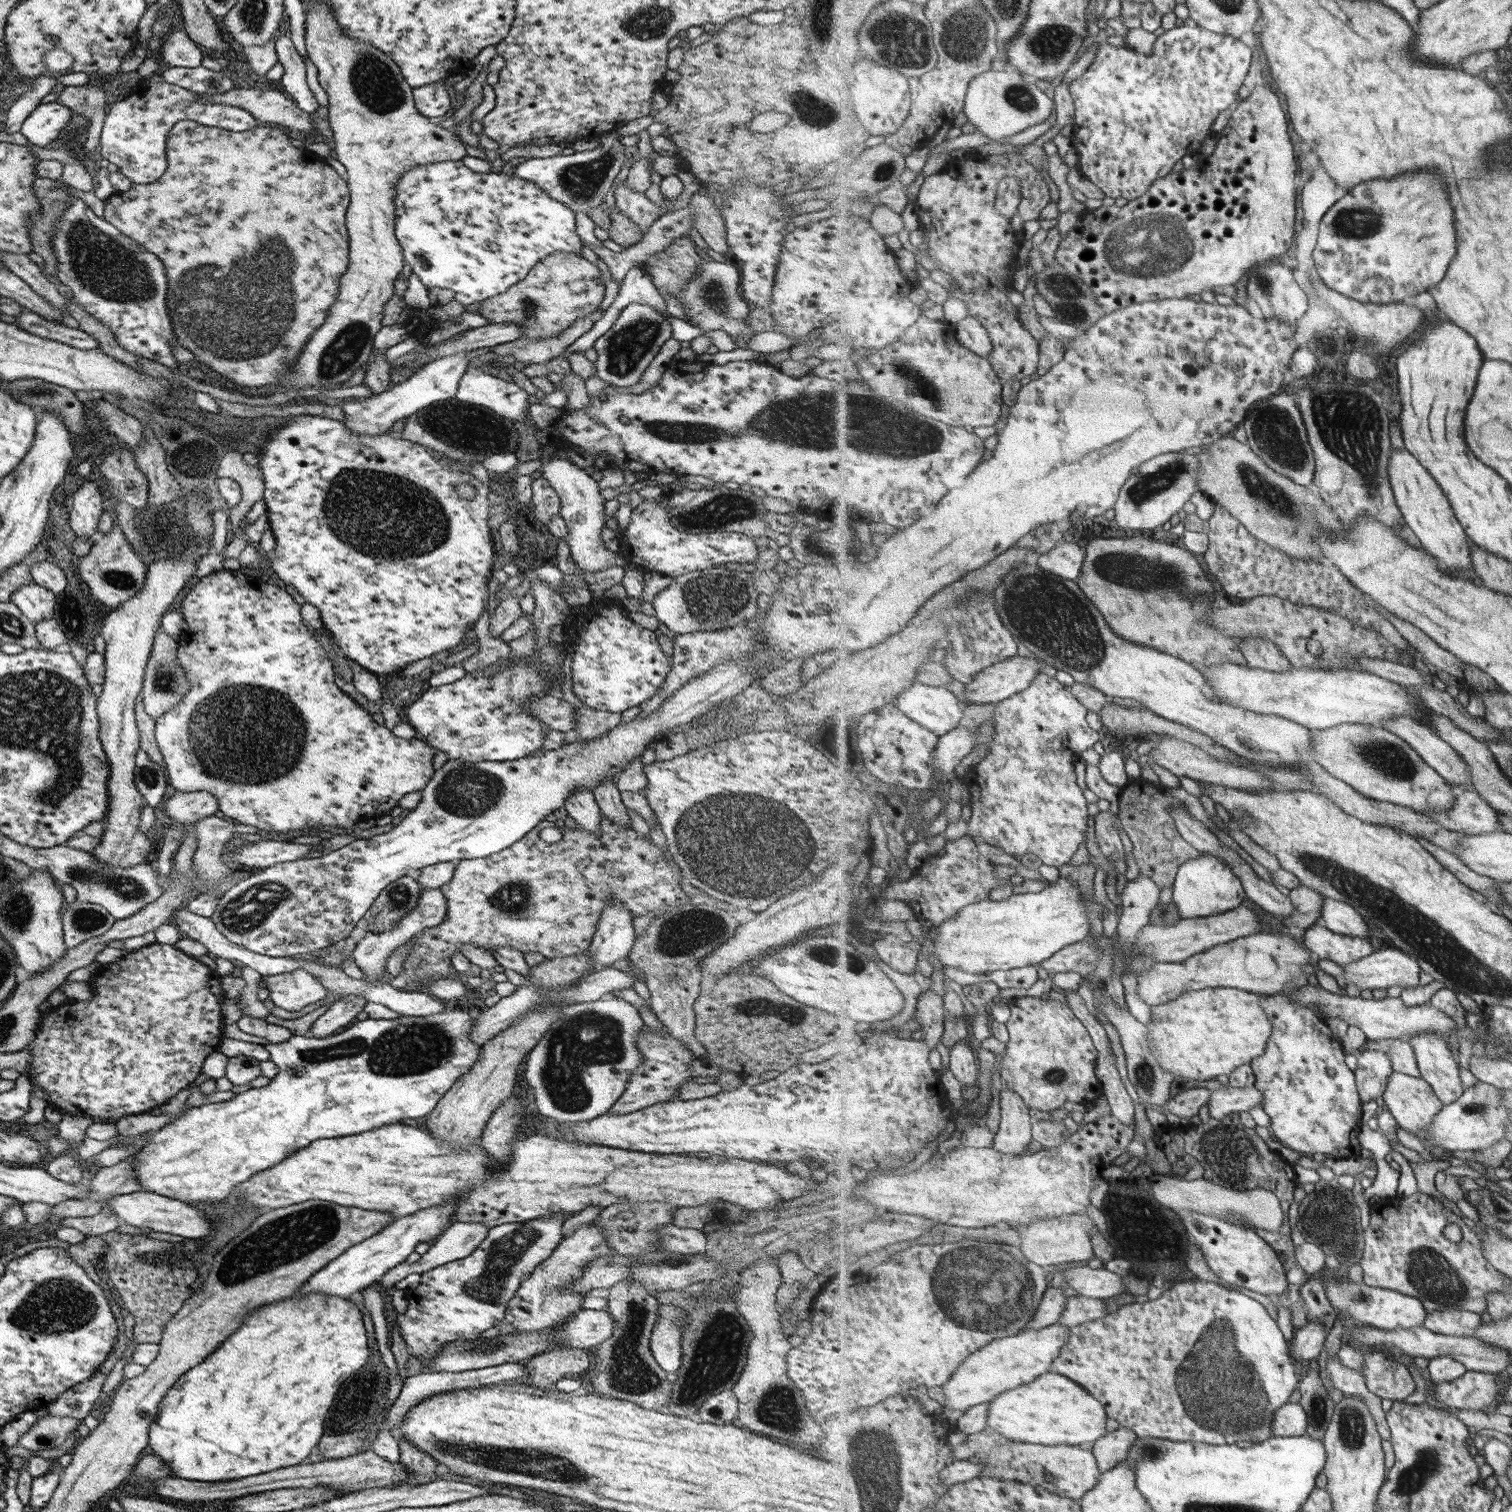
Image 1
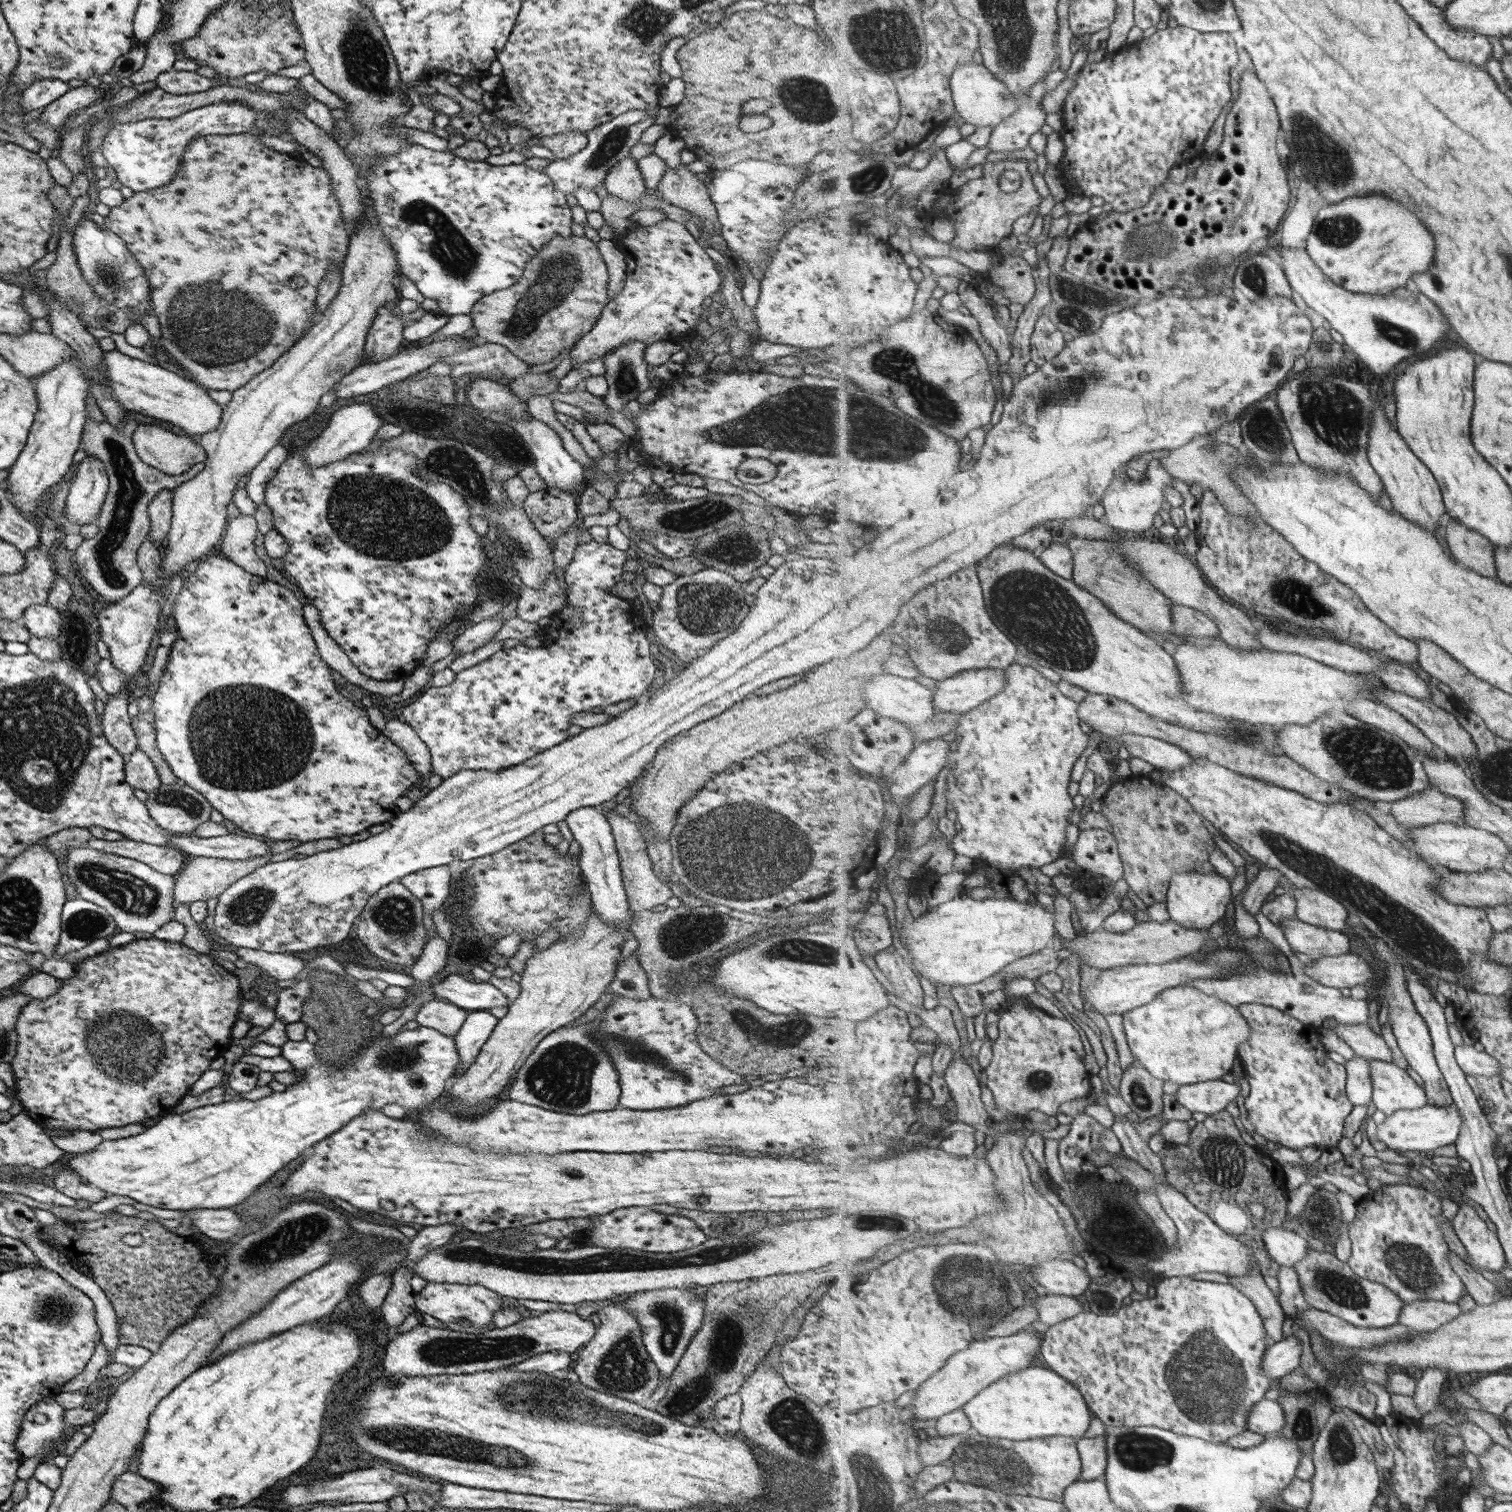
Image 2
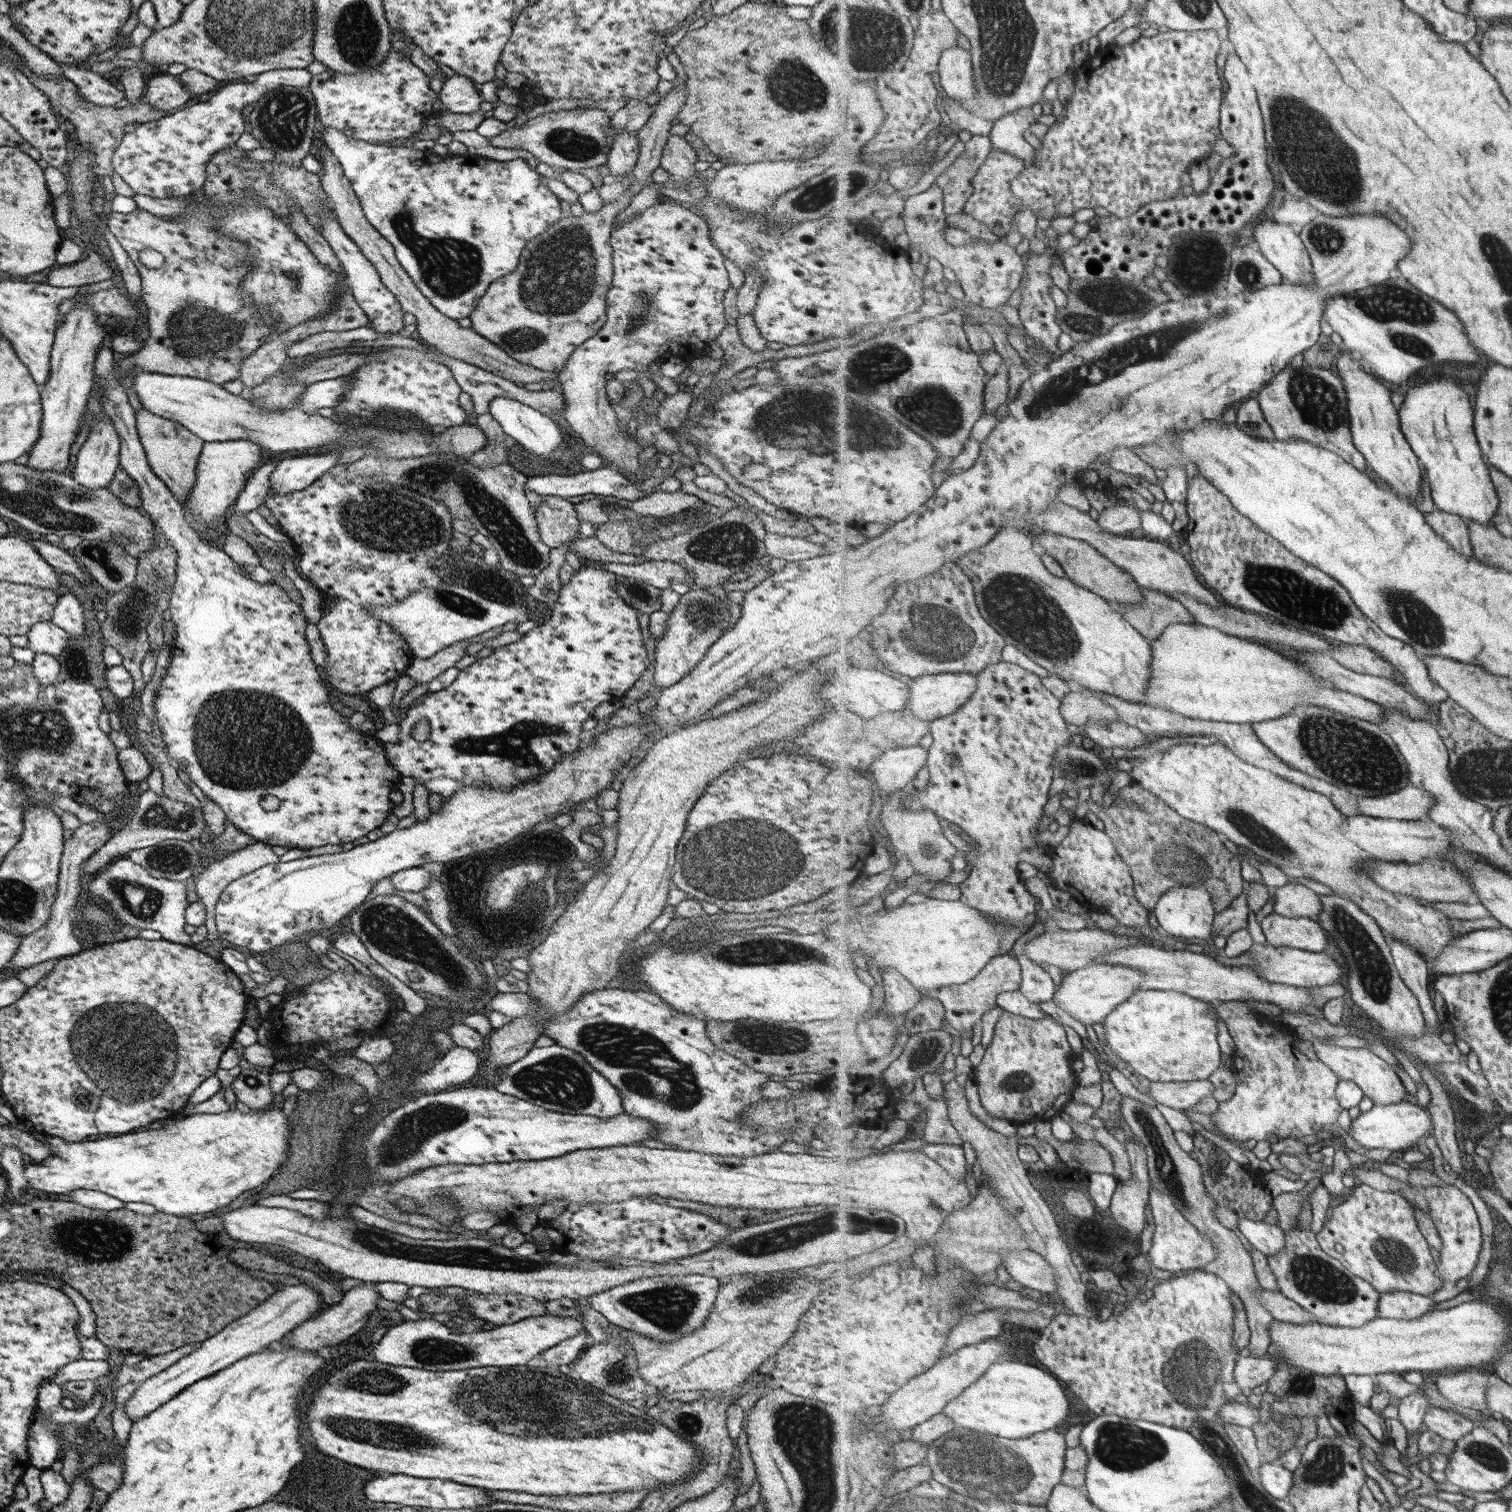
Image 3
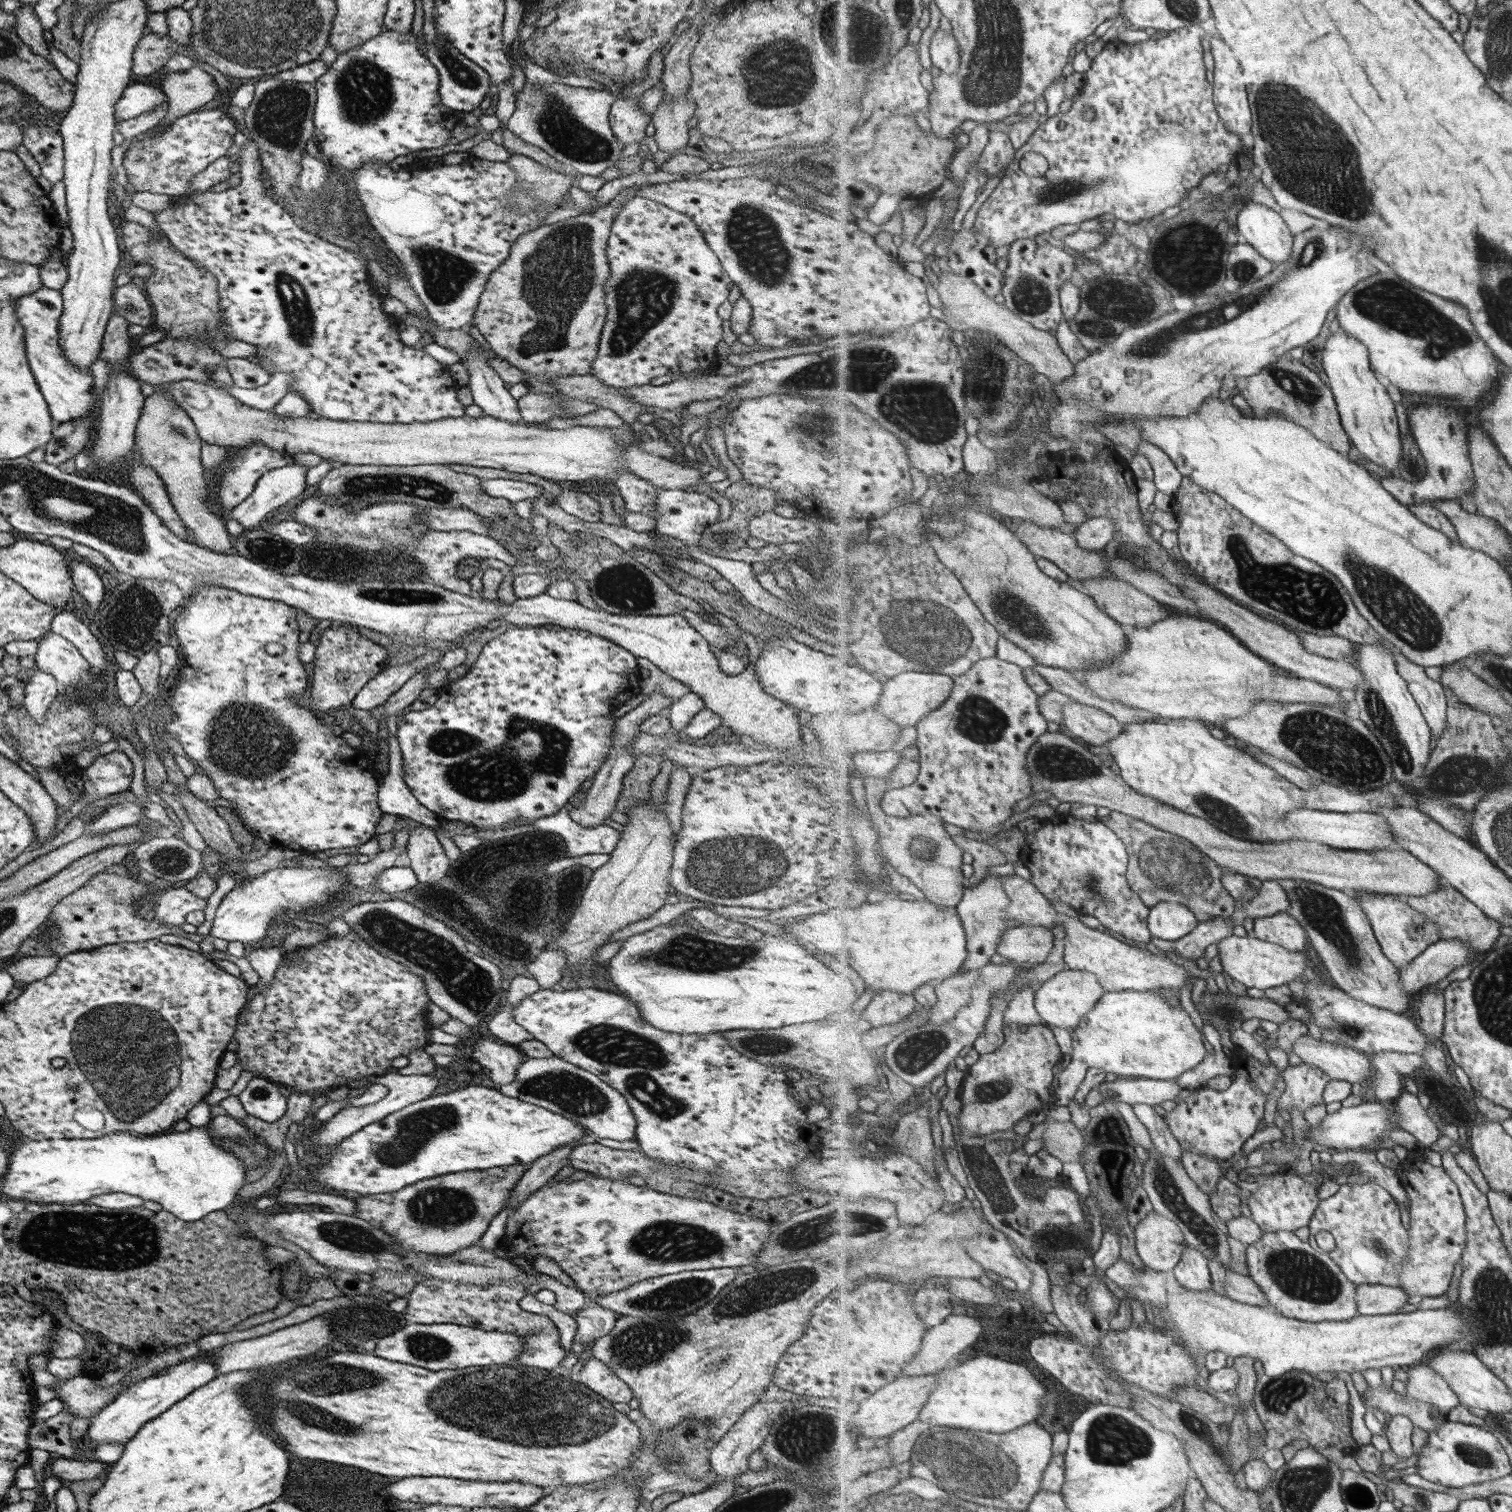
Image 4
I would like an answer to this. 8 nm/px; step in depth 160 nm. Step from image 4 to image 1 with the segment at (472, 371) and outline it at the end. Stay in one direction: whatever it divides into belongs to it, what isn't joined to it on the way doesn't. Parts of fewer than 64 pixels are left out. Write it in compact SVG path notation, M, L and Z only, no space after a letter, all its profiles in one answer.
M551 457L549 461L543 462L536 475L543 477L543 480L553 488L559 498L559 515L567 527L567 536L565 536L564 542L567 543L571 561L579 568L579 572L583 570L581 574L594 572L602 575L608 568L626 568L625 563L627 562L622 556L615 556L615 553L607 550L601 544L600 533L601 529L604 528L603 520L605 517L605 512L603 512L604 500L599 495L597 484L590 475L587 475L583 469L567 461L567 459L559 457Z

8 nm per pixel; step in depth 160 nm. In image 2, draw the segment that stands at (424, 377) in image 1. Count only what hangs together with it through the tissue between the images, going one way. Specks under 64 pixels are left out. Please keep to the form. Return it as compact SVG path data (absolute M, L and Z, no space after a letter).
M352 403L342 406L331 414L327 425L320 434L304 448L304 461L311 468L345 458L351 453L358 453L372 441L373 435L382 425L382 420L370 403Z

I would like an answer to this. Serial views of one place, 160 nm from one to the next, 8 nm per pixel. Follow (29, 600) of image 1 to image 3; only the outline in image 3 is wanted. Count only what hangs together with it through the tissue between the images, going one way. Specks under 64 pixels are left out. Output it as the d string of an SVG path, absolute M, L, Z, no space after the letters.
M50 621L35 622L25 635L27 639L26 646L34 653L48 654L54 656L56 659L58 658L58 654L67 646L68 634L63 632L61 628L57 628L57 626Z

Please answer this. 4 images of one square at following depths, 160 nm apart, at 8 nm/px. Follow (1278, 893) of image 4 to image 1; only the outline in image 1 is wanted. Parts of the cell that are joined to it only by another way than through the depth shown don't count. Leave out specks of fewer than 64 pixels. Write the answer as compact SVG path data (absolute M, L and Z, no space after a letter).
M1327 896L1319 923L1345 936L1367 939L1371 934L1365 917L1354 906Z

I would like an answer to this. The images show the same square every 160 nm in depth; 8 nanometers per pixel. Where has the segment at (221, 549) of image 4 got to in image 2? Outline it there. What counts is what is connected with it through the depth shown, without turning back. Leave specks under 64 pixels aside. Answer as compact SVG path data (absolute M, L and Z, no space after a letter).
M137 424L130 440L141 462L168 475L195 470L205 457L204 450L189 435L175 435L155 425Z

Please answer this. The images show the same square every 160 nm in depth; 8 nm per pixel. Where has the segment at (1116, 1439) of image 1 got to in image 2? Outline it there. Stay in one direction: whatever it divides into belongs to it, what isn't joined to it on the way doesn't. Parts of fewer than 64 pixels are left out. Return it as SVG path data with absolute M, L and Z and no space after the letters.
M1107 1435L1082 1438L1078 1442L1083 1474L1080 1481L1093 1481L1105 1477L1109 1456L1107 1456Z

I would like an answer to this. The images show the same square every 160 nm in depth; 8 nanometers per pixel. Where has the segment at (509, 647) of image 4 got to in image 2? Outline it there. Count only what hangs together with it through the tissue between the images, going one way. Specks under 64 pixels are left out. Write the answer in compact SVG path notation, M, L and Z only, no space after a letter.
M589 538L585 544L578 544L573 552L571 562L564 569L563 578L565 584L567 584L566 604L550 617L551 620L548 626L541 629L539 638L543 643L540 647L532 648L522 644L496 651L488 659L455 673L453 682L445 686L426 687L408 705L403 707L402 720L415 731L418 738L428 748L431 773L436 774L441 779L446 779L449 776L453 776L455 772L459 772L459 770L497 772L497 770L503 770L503 768L511 768L510 766L518 765L528 758L534 757L537 753L543 752L567 739L566 730L571 725L569 719L576 712L589 711L594 706L606 707L623 700L636 698L649 688L656 669L649 659L649 651L647 650L651 642L646 638L648 628L640 616L640 612L632 602L609 595L605 591L606 588L613 586L613 584L621 580L621 568L625 561L625 551L617 550L617 548L613 548L608 543L595 542Z

